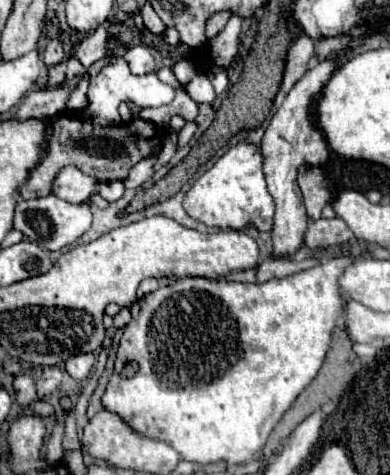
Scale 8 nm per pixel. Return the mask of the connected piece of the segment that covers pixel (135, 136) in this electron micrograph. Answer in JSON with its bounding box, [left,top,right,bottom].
[20,116,162,200]

